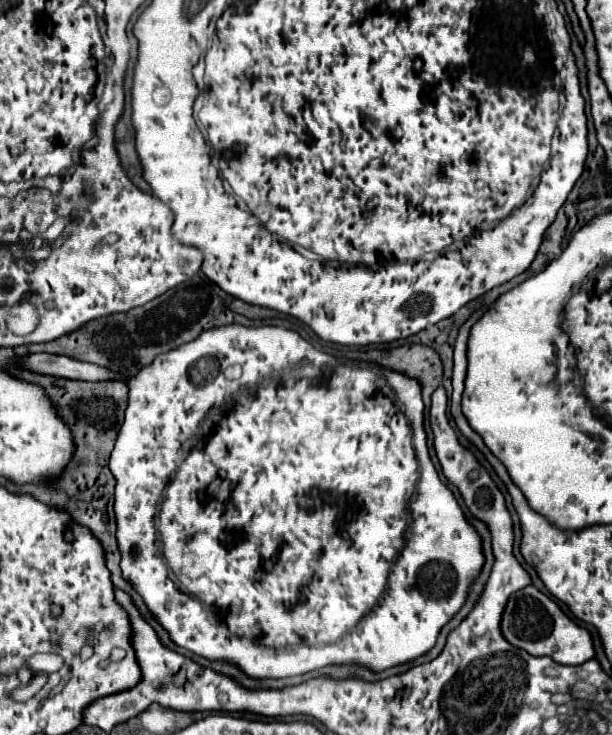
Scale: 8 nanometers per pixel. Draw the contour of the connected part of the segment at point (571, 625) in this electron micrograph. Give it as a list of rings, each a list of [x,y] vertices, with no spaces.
[[[526,586],[510,596],[502,616],[502,634],[512,646],[532,656],[552,656],[560,664],[584,664],[596,656],[592,634],[566,616],[564,610],[536,586]]]

